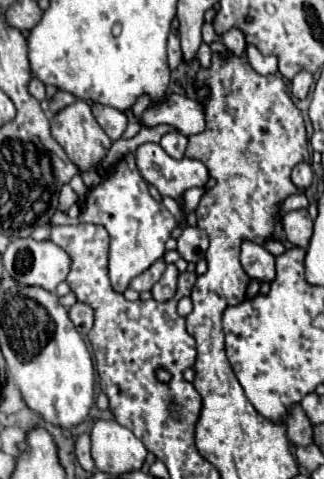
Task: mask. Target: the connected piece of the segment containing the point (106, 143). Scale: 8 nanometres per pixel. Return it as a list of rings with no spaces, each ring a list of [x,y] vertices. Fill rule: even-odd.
[[[77,100],[75,104],[63,108],[59,114],[51,120],[51,134],[61,144],[61,148],[67,152],[69,160],[79,168],[79,172],[91,172],[99,166],[99,162],[105,158],[107,150],[111,148],[109,136],[103,132],[103,128],[97,124],[97,120],[91,114],[91,106],[83,100]]]

